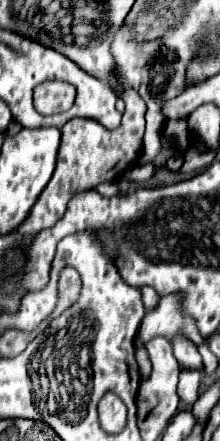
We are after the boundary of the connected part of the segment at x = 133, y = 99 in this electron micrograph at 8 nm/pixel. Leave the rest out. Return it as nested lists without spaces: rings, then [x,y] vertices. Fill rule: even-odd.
[[[125,87],[125,105],[127,107],[125,107],[125,115],[122,116],[121,127],[115,130],[109,131],[99,122],[89,118],[73,118],[61,129],[63,139],[61,139],[61,149],[59,149],[54,173],[47,183],[45,191],[33,205],[31,213],[27,215],[27,219],[19,225],[21,235],[37,233],[37,231],[53,227],[63,217],[71,197],[75,197],[81,191],[93,189],[103,181],[119,179],[127,169],[131,169],[135,165],[135,161],[141,153],[141,147],[143,147],[147,107],[145,101],[131,87]],[[81,179],[87,181],[85,187],[79,187],[79,185],[83,185]]]

